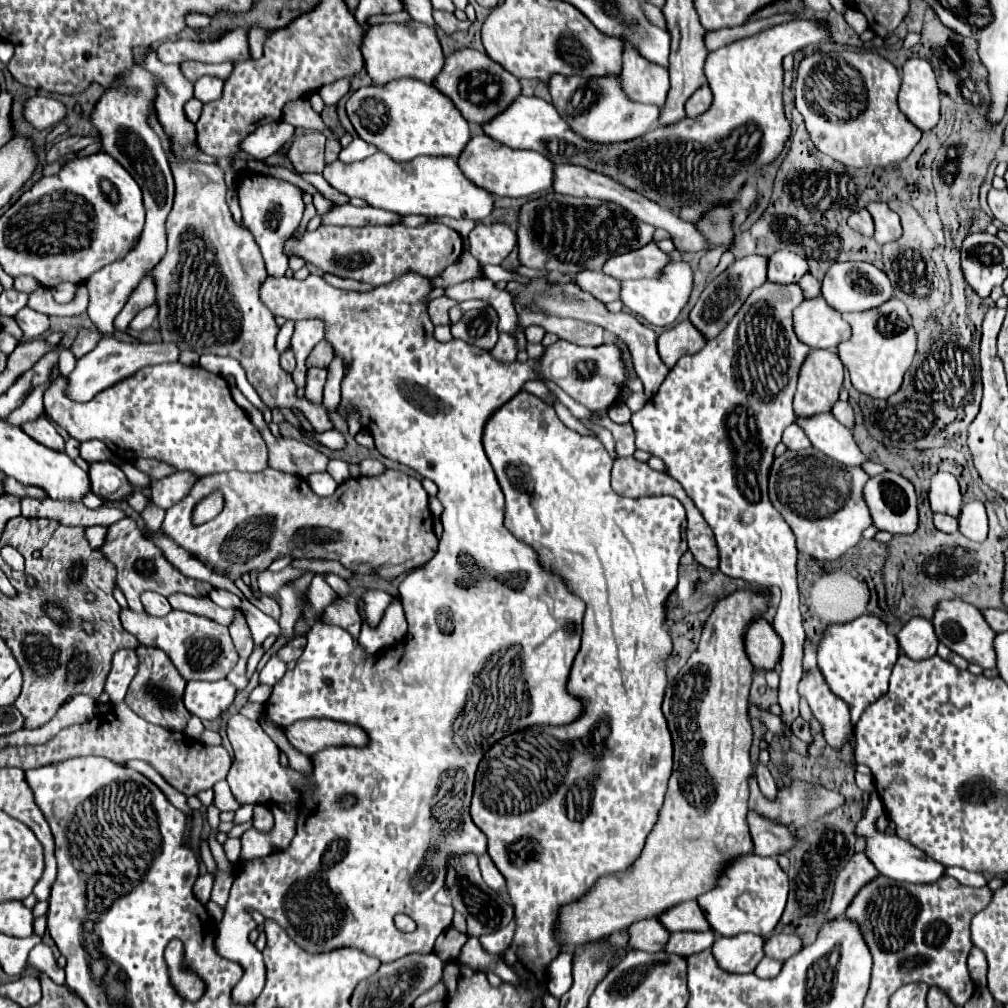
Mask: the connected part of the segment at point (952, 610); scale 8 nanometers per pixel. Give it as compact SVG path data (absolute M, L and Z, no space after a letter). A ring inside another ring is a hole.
M956 600L956 602L940 602L940 610L934 614L934 628L940 642L944 642L952 652L960 654L972 664L978 664L982 668L996 668L996 650L994 650L994 638L996 632L988 626L984 612L968 602Z

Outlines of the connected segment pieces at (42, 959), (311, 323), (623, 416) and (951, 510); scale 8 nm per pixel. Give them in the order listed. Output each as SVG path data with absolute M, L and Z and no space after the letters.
M40 942L40 944L36 944L36 946L32 948L32 954L28 956L28 962L30 962L30 966L34 966L36 970L48 974L56 984L64 984L64 970L56 964L50 946L46 946L44 942Z
M304 320L296 322L292 336L292 352L296 356L296 370L292 372L294 384L304 388L306 384L306 358L310 350L324 338L324 324L320 320Z
M618 404L618 406L612 406L612 408L608 410L608 416L610 416L610 420L622 424L622 422L628 422L628 420L630 420L630 410L628 410L626 406Z
M948 472L934 474L928 498L930 498L930 508L934 512L958 516L962 510L962 492L954 474Z

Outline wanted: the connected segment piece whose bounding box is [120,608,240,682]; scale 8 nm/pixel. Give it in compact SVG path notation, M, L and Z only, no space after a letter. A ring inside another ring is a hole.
M126 608L120 612L120 620L124 630L134 634L140 644L164 650L184 680L224 680L240 660L228 634L228 628L210 618L180 610L172 610L168 616L156 618L146 612L138 614Z

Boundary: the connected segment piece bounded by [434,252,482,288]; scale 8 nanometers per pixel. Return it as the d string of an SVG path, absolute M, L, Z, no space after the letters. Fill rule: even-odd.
M464 252L458 262L454 262L452 266L448 266L448 270L444 270L444 274L440 278L434 278L436 282L436 288L448 288L448 286L454 286L458 282L464 282L464 280L470 280L474 276L482 276L480 272L480 264L468 254Z

